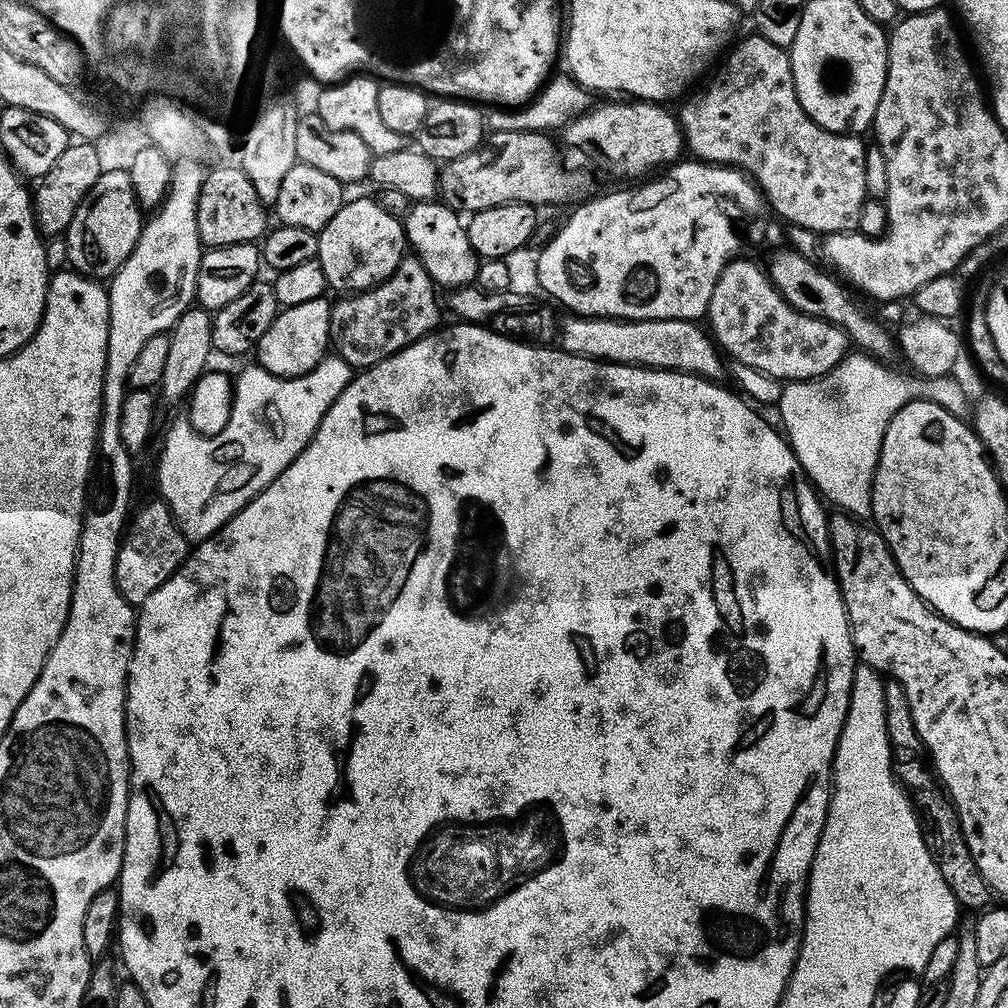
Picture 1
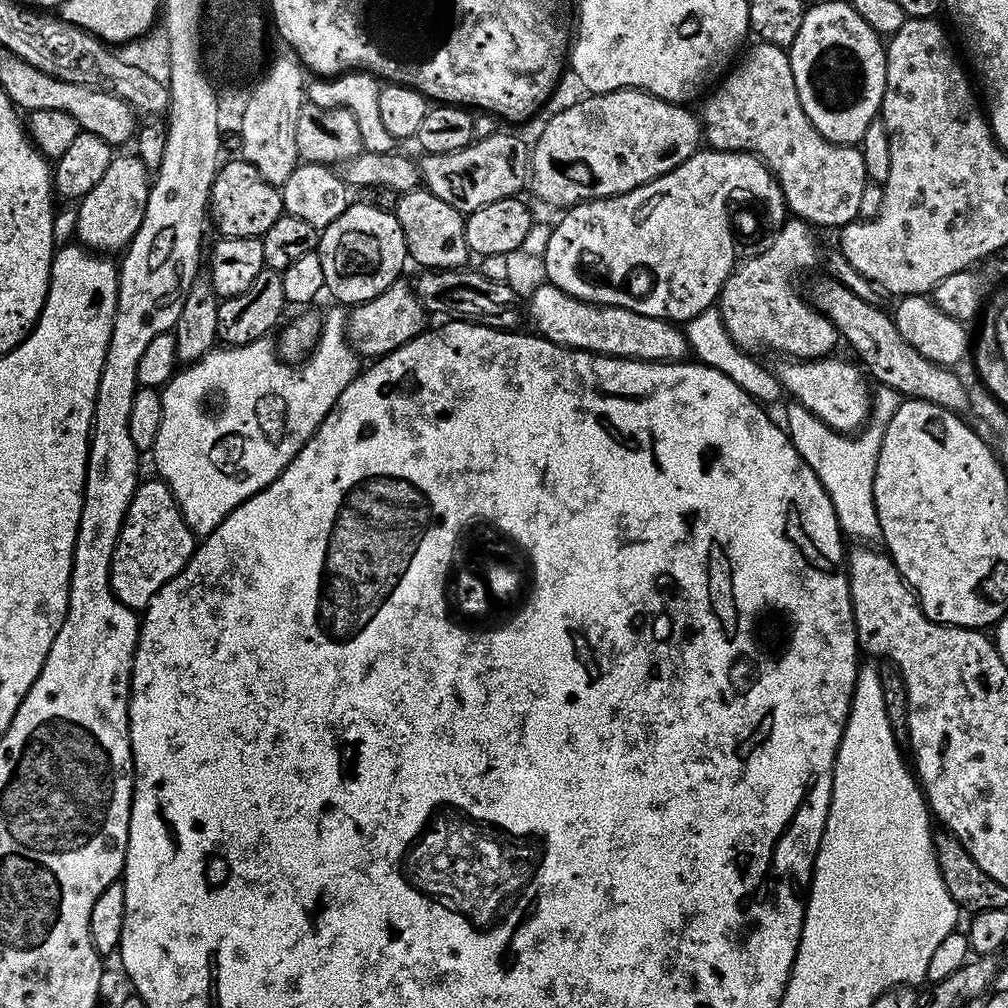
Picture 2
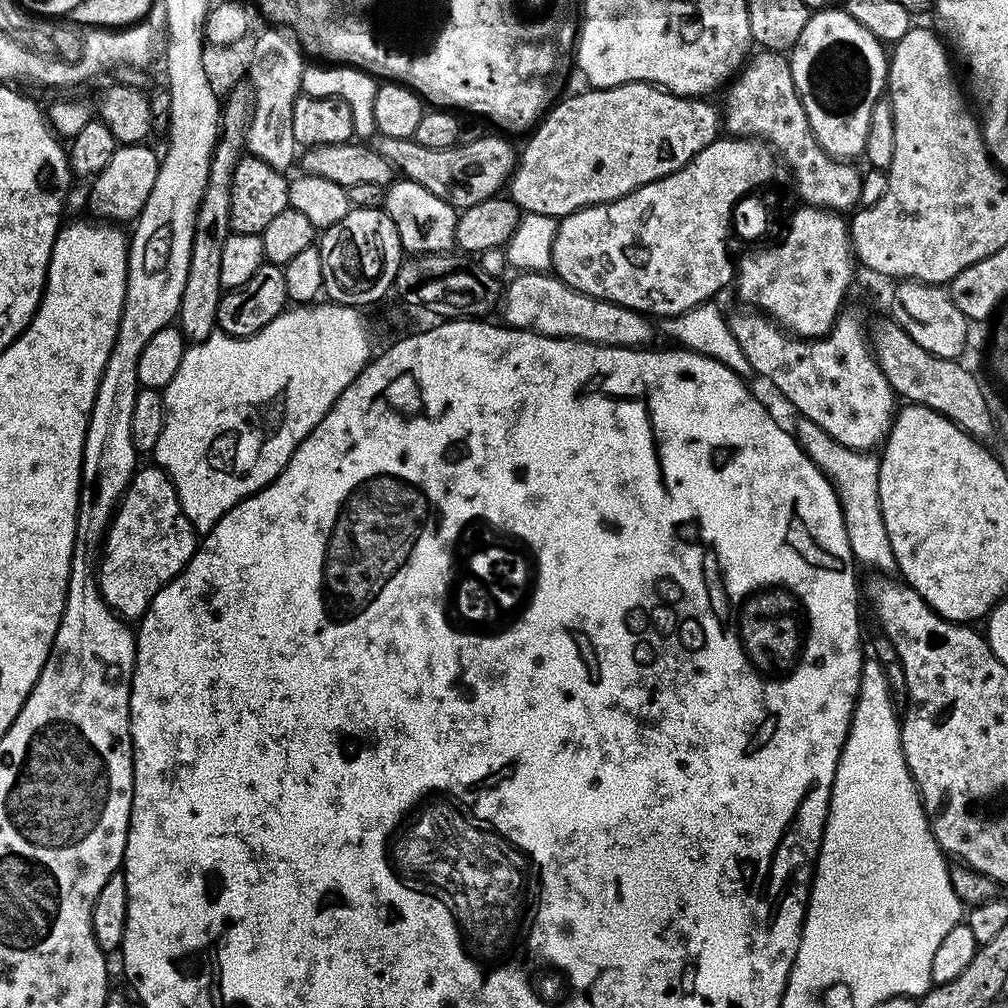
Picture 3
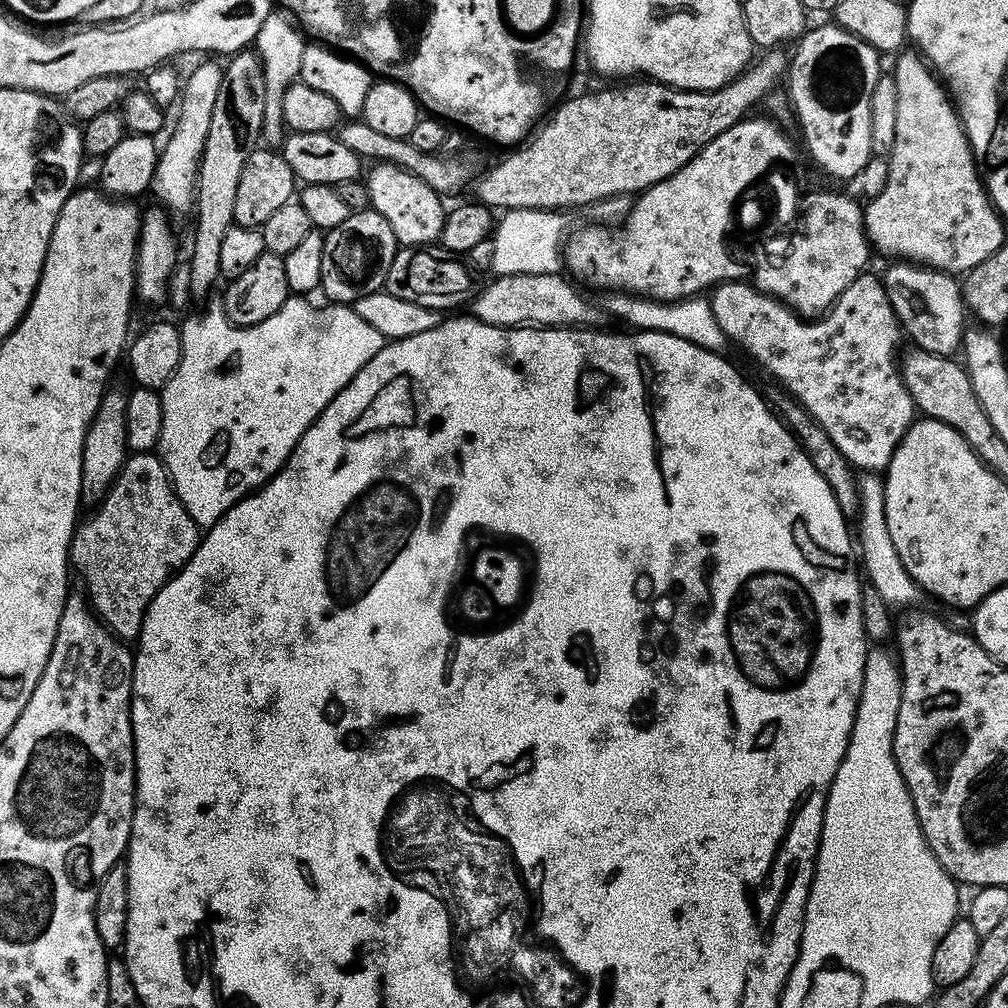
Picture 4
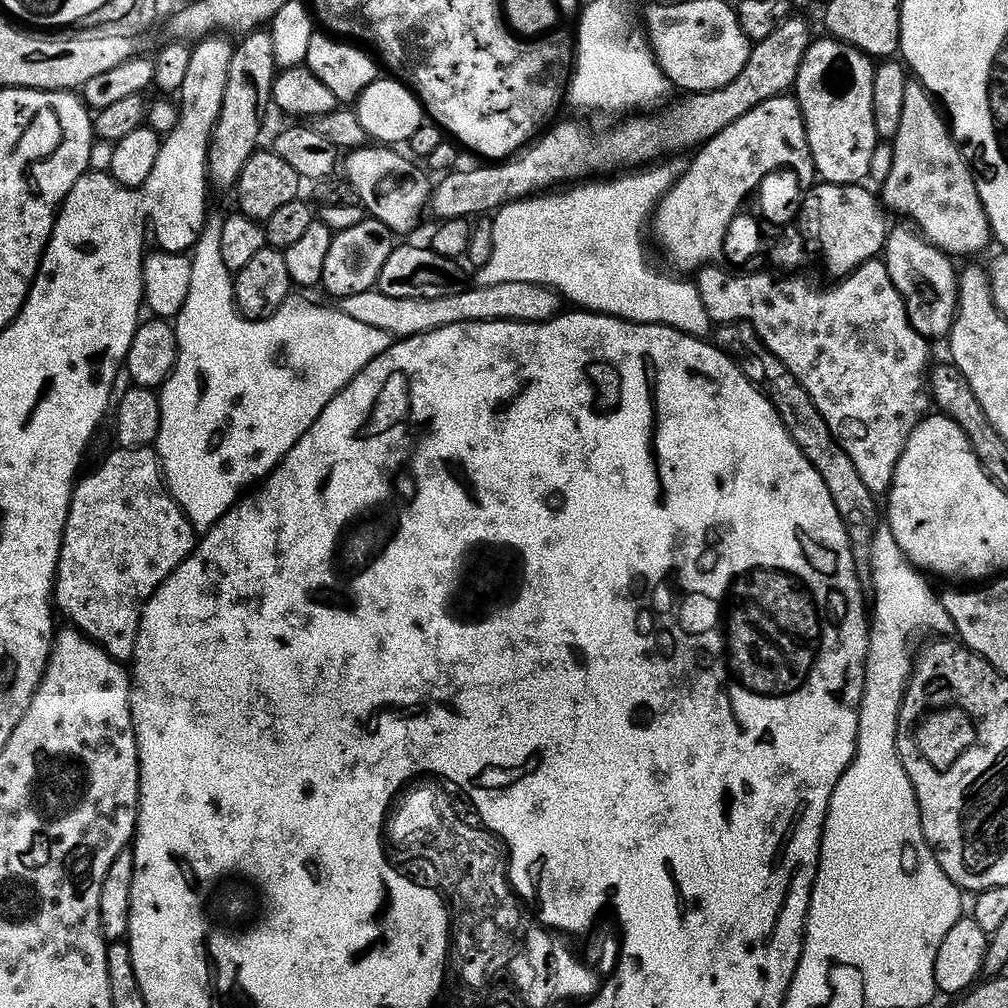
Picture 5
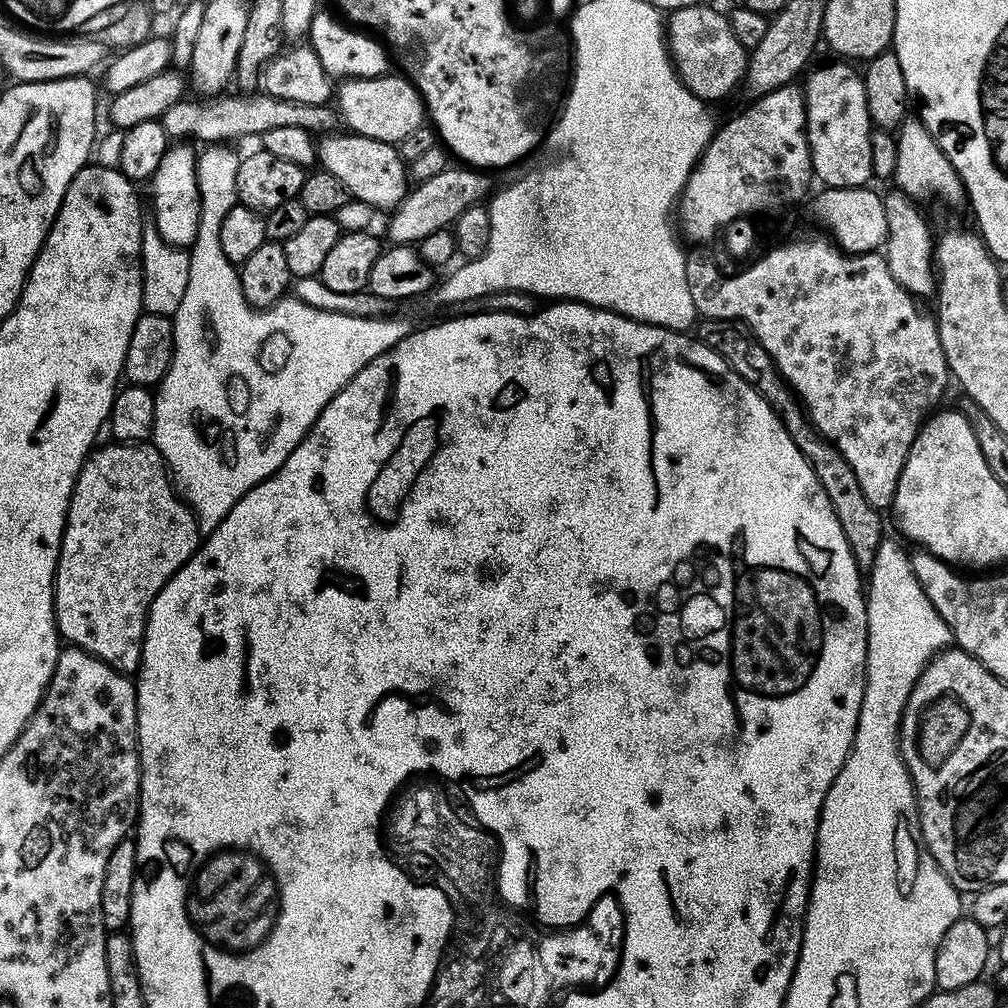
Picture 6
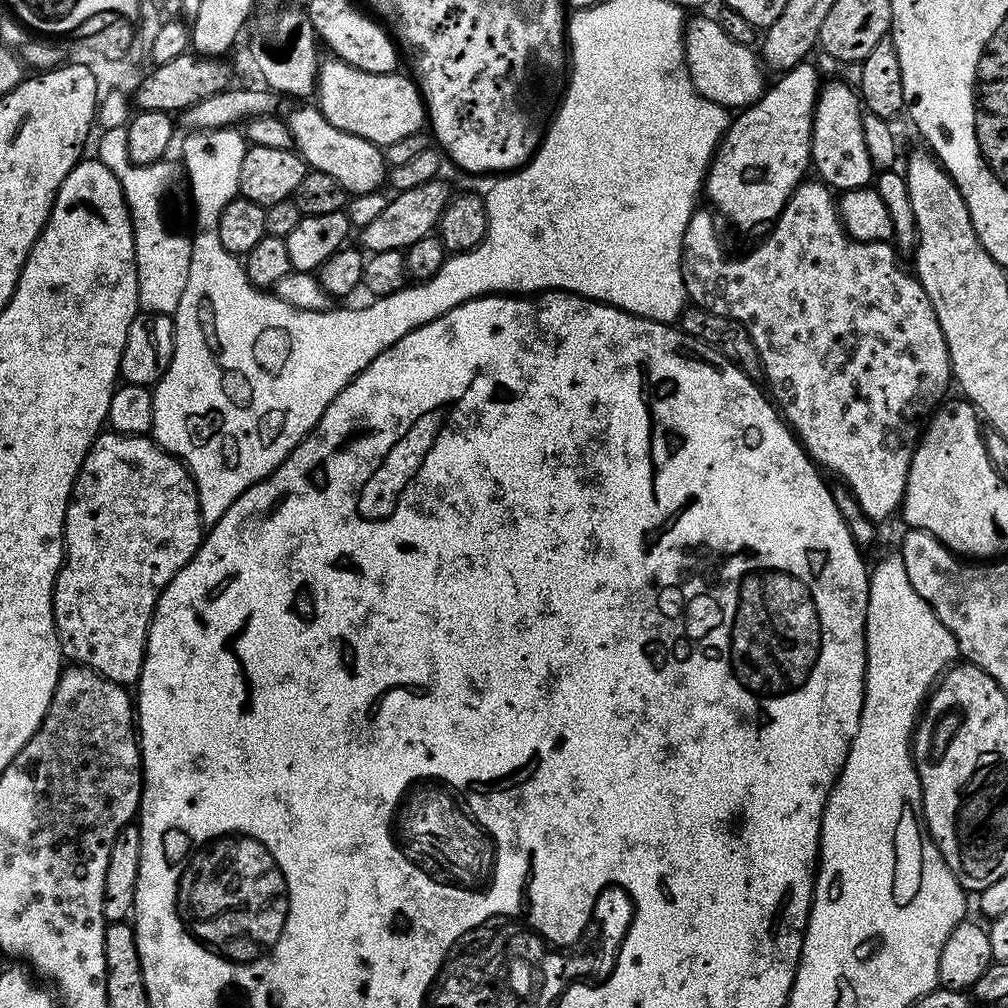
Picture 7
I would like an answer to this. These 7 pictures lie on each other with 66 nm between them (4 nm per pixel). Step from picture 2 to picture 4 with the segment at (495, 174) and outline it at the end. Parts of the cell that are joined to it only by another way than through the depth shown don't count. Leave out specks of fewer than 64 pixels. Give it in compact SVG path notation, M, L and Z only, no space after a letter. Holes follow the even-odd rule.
M362 118L345 119L339 125L338 135L342 146L354 150L354 154L358 154L365 161L394 164L397 168L422 178L422 182L426 182L426 186L430 186L444 198L449 198L448 196L454 195L455 192L462 191L468 183L469 187L477 175L475 166L470 161L464 160L463 155L446 156L435 152L423 152L418 150L418 146L412 144L411 139L378 134L378 130L374 130L374 126L370 126Z

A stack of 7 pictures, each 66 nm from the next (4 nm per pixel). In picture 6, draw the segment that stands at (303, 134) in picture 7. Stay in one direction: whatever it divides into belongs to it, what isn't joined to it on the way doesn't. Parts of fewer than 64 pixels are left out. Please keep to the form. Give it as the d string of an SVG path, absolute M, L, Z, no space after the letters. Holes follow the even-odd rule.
M324 134L318 140L318 164L323 171L334 174L342 186L346 186L349 197L361 200L373 210L391 210L404 201L410 191L410 172L400 158L400 149L374 138L355 134Z

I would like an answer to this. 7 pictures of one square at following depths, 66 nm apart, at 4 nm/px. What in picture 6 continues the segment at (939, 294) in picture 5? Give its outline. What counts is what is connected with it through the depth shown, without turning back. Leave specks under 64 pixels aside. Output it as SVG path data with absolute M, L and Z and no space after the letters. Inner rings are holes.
M899 190L883 193L888 223L888 241L884 243L882 254L888 260L890 274L902 282L911 296L931 297L938 287L938 277L934 267L934 232L928 229L928 220L920 213L921 205Z

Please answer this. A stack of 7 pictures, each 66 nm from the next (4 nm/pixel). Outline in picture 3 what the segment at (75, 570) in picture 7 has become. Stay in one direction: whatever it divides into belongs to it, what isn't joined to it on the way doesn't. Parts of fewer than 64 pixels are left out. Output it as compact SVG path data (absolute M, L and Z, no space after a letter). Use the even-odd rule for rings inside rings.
M137 467L104 535L98 561L102 598L128 622L146 614L154 594L188 565L198 543L198 533L178 502L172 479L163 468L151 467Z

